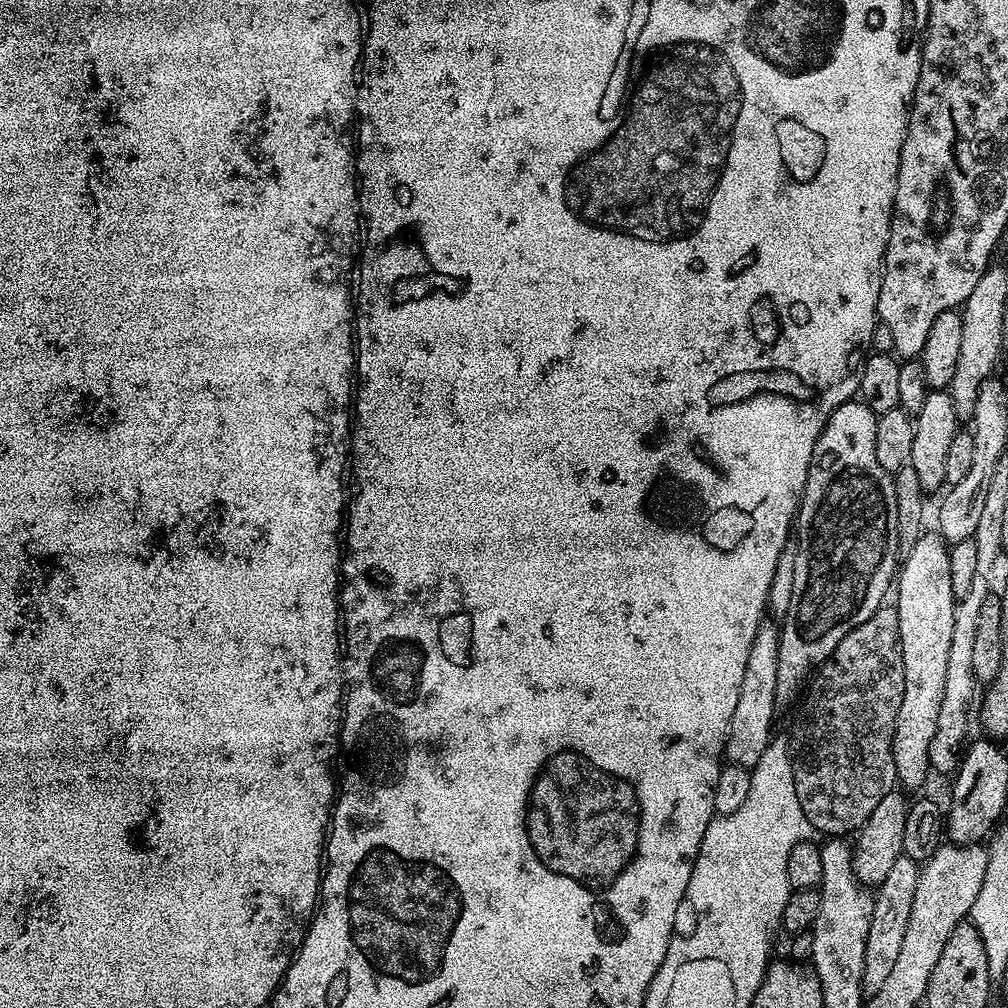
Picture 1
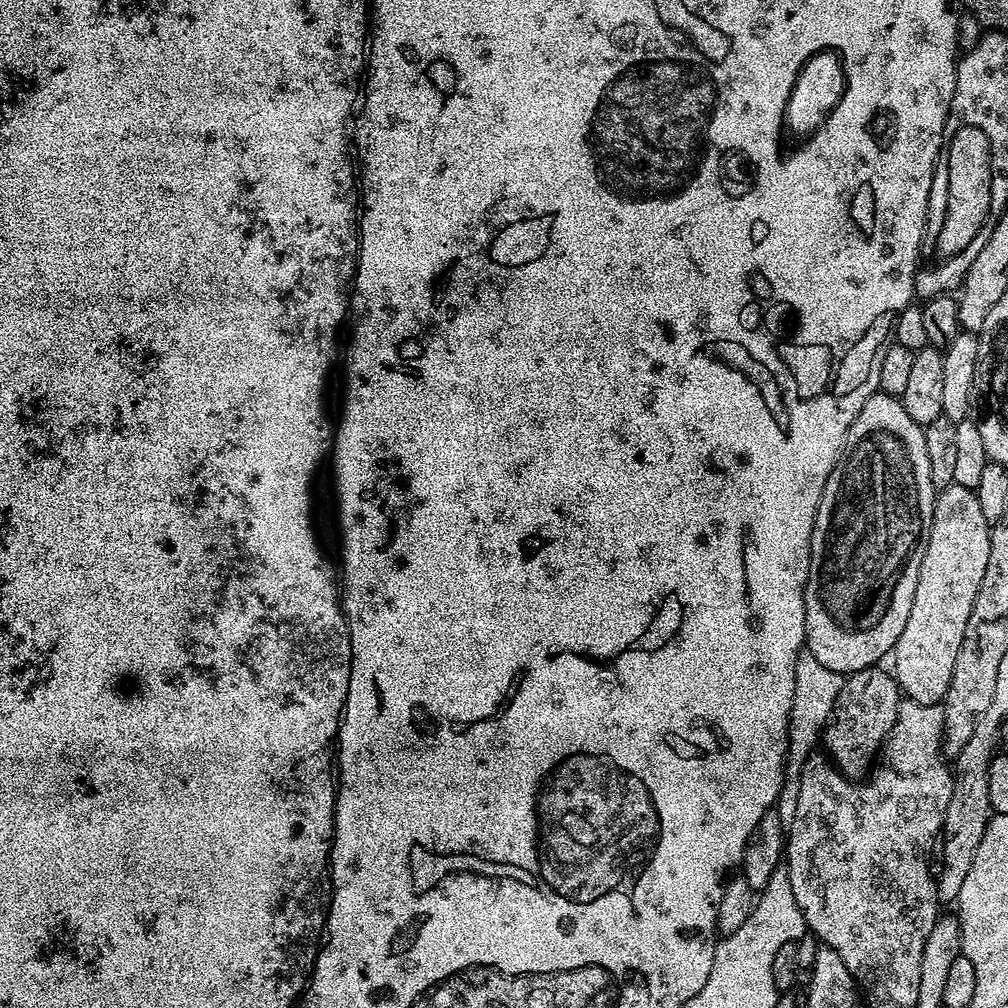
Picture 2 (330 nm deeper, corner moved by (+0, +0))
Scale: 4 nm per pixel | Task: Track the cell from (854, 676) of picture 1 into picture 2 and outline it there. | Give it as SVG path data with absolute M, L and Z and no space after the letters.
M884 666L863 668L845 679L828 724L822 729L822 748L848 779L859 782L873 771L874 761L881 755L882 745L898 718L901 699L895 675Z

